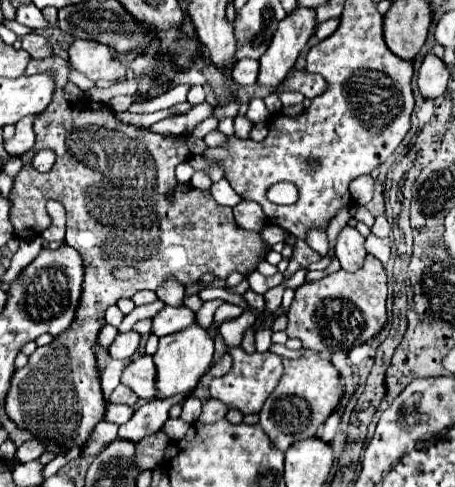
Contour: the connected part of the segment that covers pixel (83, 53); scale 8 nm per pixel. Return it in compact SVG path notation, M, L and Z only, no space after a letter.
M75 40L69 48L69 66L89 80L115 80L125 76L125 68L111 58L111 48L91 40Z

